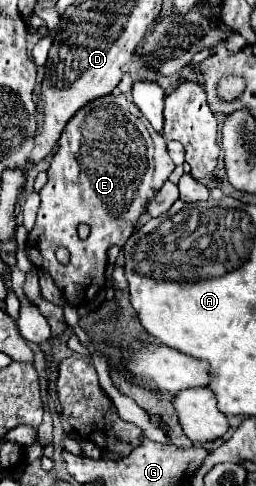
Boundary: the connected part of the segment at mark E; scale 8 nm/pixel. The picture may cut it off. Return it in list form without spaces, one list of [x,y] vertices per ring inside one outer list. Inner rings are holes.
[[[103,95],[99,99],[93,99],[67,121],[67,127],[59,137],[57,151],[47,171],[49,181],[39,191],[41,207],[37,213],[37,223],[27,239],[29,249],[33,247],[37,253],[27,255],[35,267],[51,273],[53,281],[71,305],[85,305],[101,291],[101,287],[105,285],[103,273],[107,265],[107,249],[111,245],[121,247],[129,239],[139,215],[143,213],[143,207],[147,205],[149,195],[155,195],[159,191],[174,168],[167,152],[167,141],[161,133],[153,131],[141,111],[125,95]],[[79,223],[87,223],[91,227],[91,235],[85,241],[81,241],[77,235]],[[59,247],[65,247],[71,253],[71,261],[67,265],[61,265],[55,257],[55,251]]]

